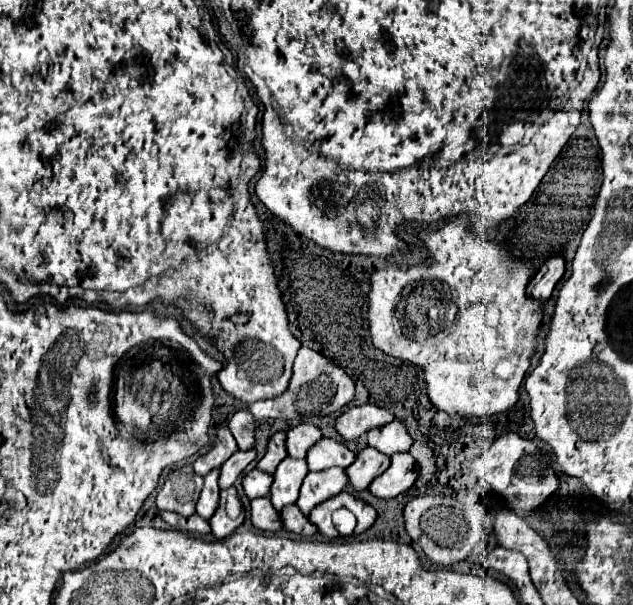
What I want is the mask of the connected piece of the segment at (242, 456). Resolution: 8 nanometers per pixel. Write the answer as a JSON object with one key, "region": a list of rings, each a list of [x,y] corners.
{"region":[[[238,450],[238,452],[234,452],[234,456],[230,456],[220,468],[220,488],[222,490],[230,488],[236,482],[236,478],[242,474],[242,470],[254,460],[254,456],[256,456],[254,450],[246,450],[246,452]]]}

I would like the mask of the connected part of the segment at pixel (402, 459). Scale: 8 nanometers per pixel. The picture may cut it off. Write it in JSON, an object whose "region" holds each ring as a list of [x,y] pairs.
{"region":[[[400,452],[392,456],[390,468],[378,476],[368,490],[378,498],[394,498],[402,492],[406,492],[418,478],[418,466],[416,460],[408,452]]]}

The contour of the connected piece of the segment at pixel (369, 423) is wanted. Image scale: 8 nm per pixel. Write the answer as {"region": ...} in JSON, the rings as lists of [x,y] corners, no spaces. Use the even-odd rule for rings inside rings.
{"region":[[[362,404],[348,408],[336,420],[336,430],[344,440],[358,440],[362,434],[370,432],[372,428],[386,426],[394,420],[394,414],[386,408],[376,404]]]}

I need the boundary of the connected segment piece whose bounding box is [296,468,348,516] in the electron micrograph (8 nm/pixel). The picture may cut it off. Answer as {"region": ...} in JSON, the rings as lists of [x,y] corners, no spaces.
{"region":[[[330,468],[330,470],[320,470],[320,472],[308,472],[304,478],[304,484],[300,488],[300,498],[298,498],[298,508],[302,514],[310,514],[310,510],[318,504],[324,502],[326,498],[342,492],[348,484],[346,472],[342,468]]]}

